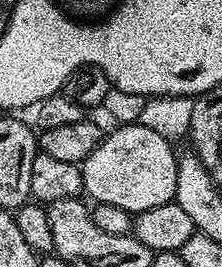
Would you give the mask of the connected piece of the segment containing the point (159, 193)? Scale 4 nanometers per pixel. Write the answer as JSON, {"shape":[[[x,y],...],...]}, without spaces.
{"shape":[[[139,122],[122,124],[113,129],[84,160],[84,192],[92,195],[96,204],[118,206],[129,214],[173,203],[178,159],[177,153],[172,153],[173,145],[162,138],[162,134],[146,130],[146,126]]]}

